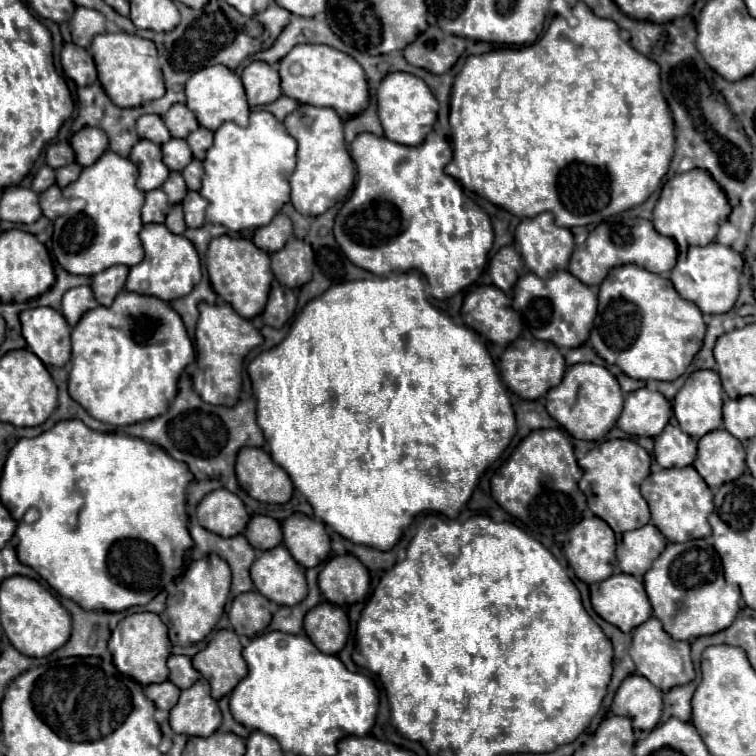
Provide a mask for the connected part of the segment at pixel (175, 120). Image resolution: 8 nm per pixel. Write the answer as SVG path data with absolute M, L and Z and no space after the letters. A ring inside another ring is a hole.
M175 103L163 115L163 121L165 121L165 125L167 125L167 129L171 131L173 137L187 137L191 131L195 131L199 127L195 115L183 103Z

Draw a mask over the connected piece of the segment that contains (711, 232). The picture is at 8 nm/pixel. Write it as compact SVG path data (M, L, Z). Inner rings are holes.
M693 169L665 181L661 197L653 209L653 225L661 235L675 239L679 251L685 251L691 245L709 245L715 241L719 225L727 221L729 213L731 205L721 185L707 171Z

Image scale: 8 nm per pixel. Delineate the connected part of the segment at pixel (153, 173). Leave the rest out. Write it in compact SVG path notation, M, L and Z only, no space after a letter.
M141 139L131 149L129 159L133 163L137 163L137 167L139 167L137 187L141 187L141 191L157 189L169 177L169 169L165 167L165 163L161 159L161 147L151 143L151 141L147 141L147 139Z

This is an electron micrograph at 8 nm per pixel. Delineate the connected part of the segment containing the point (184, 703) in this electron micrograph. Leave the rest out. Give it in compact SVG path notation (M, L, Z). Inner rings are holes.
M199 679L193 687L181 691L169 719L171 729L187 737L209 737L219 729L221 721L221 709L211 697L211 689L205 679Z

